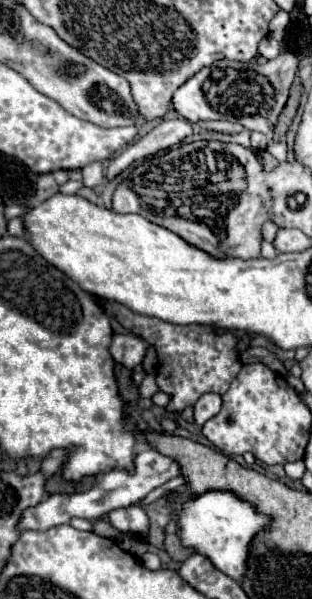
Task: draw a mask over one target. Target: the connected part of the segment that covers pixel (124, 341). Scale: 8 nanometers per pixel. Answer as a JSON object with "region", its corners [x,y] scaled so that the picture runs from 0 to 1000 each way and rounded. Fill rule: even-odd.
{"region":[[[365,559],[359,573],[353,573],[353,593],[365,599],[365,606],[397,609],[404,616],[429,616],[436,609],[449,609],[462,589],[468,589],[474,573],[449,563],[429,559]]]}

